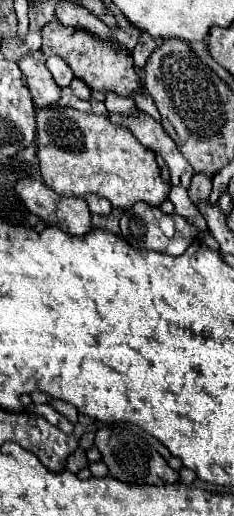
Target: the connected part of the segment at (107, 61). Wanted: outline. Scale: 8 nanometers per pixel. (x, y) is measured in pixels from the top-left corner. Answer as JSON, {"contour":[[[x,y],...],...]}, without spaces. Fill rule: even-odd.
{"contour":[[[58,19],[44,25],[40,35],[42,35],[40,51],[46,57],[50,57],[50,55],[62,57],[68,63],[68,67],[74,71],[74,75],[78,79],[82,79],[90,89],[114,91],[118,95],[132,95],[134,91],[140,89],[140,79],[138,79],[138,73],[134,69],[132,57],[118,43],[98,41],[92,35],[88,35],[86,31],[64,27]]]}

